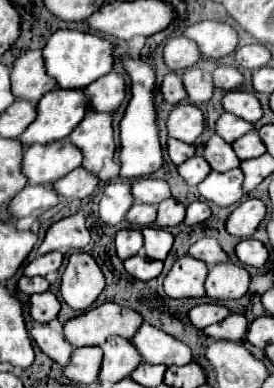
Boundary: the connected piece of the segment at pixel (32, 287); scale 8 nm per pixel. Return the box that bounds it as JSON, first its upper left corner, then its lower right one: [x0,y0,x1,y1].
[18,275,50,295]

